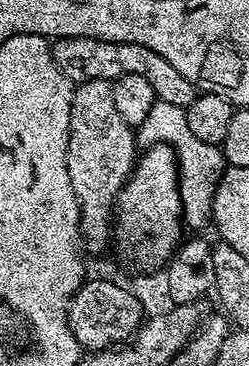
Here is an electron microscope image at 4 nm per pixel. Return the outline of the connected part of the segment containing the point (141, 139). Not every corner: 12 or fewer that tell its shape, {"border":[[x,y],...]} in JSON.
{"border":[[156,100],[136,130],[141,149],[168,144],[183,221],[208,226],[226,171],[219,145],[190,131],[187,109]]}

